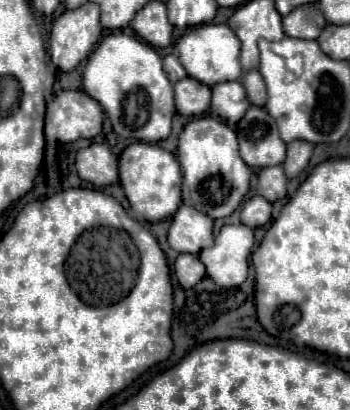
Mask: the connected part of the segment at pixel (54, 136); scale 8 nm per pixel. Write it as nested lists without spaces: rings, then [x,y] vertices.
[[[63,90],[55,94],[53,100],[47,104],[44,136],[45,149],[56,149],[56,161],[58,163],[58,148],[68,142],[75,142],[79,138],[95,138],[103,128],[103,110],[97,100],[91,100],[83,90]]]

